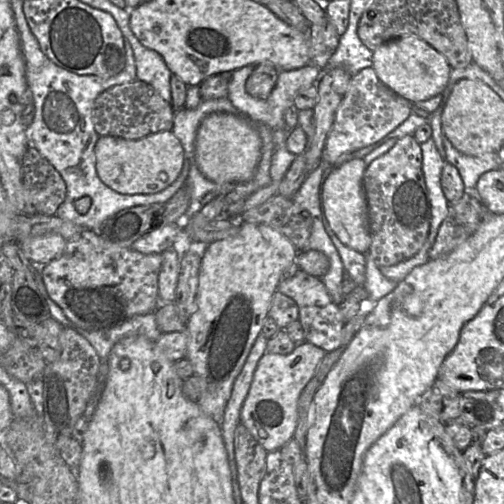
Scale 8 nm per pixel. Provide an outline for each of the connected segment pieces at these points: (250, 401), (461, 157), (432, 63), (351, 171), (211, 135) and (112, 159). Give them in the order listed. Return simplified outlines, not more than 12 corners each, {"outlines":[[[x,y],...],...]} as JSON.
{"outlines":[[[304,341],[260,358],[240,417],[267,452],[294,438],[325,353]],[[445,136],[445,161],[458,169],[467,191],[499,169],[497,153],[468,156]],[[416,36],[373,51],[385,86],[411,103],[443,93],[452,69]],[[362,158],[324,182],[329,224],[347,247],[371,245]],[[208,114],[194,162],[215,183],[256,172],[262,140],[244,115]],[[171,130],[99,136],[96,171],[121,194],[172,184],[184,149]]]}

